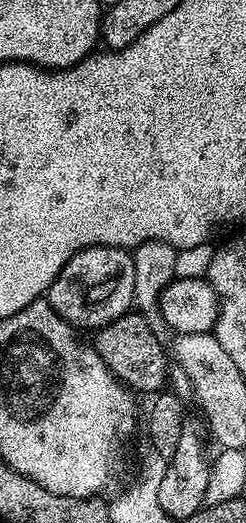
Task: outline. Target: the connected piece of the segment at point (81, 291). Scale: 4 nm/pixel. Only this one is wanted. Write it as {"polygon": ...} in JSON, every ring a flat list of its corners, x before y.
{"polygon":[[88,247,75,253,75,257,71,257,67,265,63,265,59,277,55,277,47,292,49,304,55,309,55,313,59,313,59,317,63,317,63,321,70,323,74,329,86,327,89,333,96,333,101,328,111,325,111,321,130,314,134,306,134,297,135,261,124,247]]}

